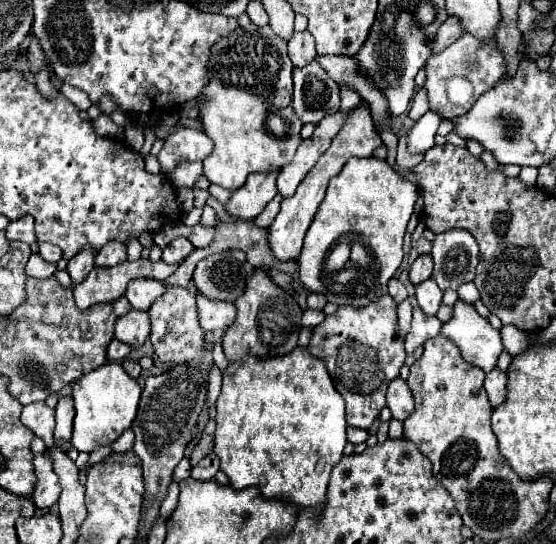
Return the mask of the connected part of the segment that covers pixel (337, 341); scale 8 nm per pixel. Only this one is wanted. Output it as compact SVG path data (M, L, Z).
M382 296L378 302L352 308L340 306L332 316L326 316L322 324L312 330L310 354L326 362L330 378L336 390L346 400L346 422L358 428L370 428L378 418L380 410L386 406L386 386L398 376L406 352L404 338L398 330L396 302L390 296Z

